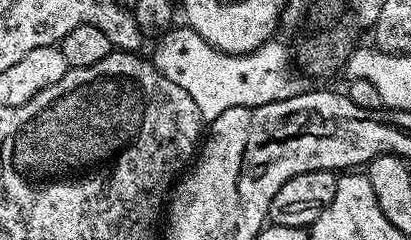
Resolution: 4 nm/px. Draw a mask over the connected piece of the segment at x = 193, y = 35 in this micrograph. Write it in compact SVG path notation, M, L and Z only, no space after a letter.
M177 24L156 39L157 47L151 53L151 61L171 84L179 84L179 88L195 100L202 123L208 124L223 116L227 108L262 106L305 93L306 79L300 73L293 74L289 67L289 50L277 41L264 42L250 54L227 54L207 44L207 40L189 25Z

